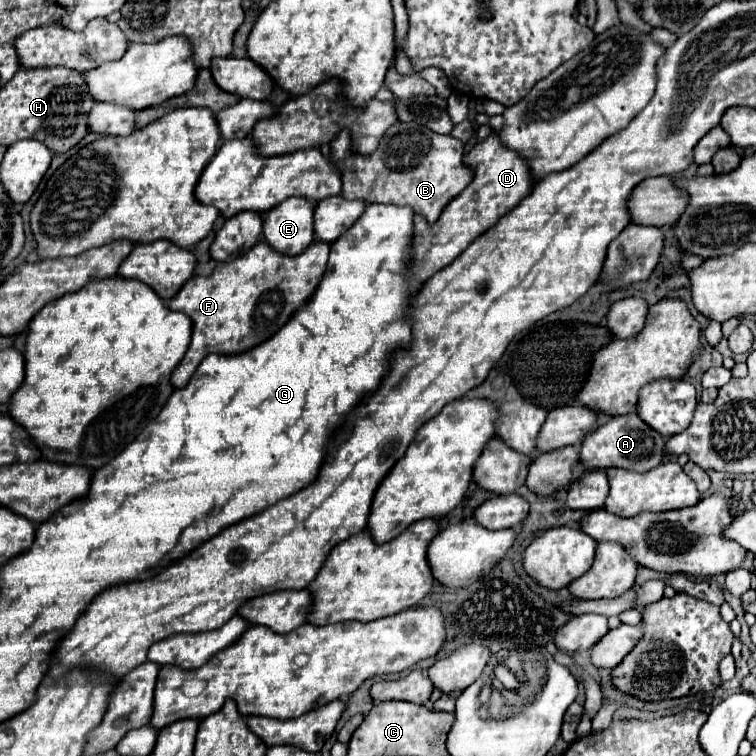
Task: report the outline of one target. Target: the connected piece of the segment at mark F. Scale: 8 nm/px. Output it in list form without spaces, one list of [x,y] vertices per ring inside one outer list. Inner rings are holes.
[[[259,241],[247,253],[227,263],[219,263],[207,277],[191,277],[175,299],[169,301],[171,311],[185,313],[193,323],[191,345],[171,375],[175,389],[185,387],[199,363],[209,355],[239,355],[245,353],[269,337],[273,337],[295,311],[299,311],[315,293],[329,257],[327,243],[311,243],[301,255],[287,257],[275,253],[265,241]],[[281,275],[291,275],[283,277]]]

